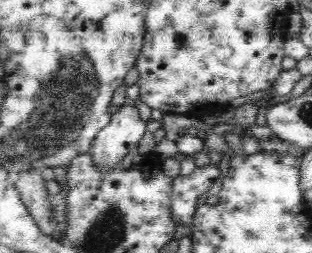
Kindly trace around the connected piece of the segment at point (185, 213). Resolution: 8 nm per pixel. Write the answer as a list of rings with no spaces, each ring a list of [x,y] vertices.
[[[216,165],[195,167],[188,176],[178,175],[174,179],[171,193],[172,220],[184,227],[193,223],[196,213],[196,201],[202,193],[210,189],[212,183],[220,177],[220,170]]]

